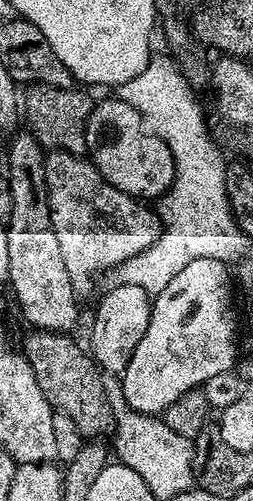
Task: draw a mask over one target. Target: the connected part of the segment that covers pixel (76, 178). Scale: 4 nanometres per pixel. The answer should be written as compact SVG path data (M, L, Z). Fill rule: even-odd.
M72 151L46 152L45 185L47 186L47 200L53 221L53 233L57 233L57 241L61 244L61 258L65 260L65 269L69 269L69 281L73 281L76 296L84 297L95 287L95 275L110 272L112 267L121 265L133 257L137 257L149 245L159 240L161 224L159 216L154 210L146 211L142 202L132 196L121 193L95 168L90 158L74 155Z

